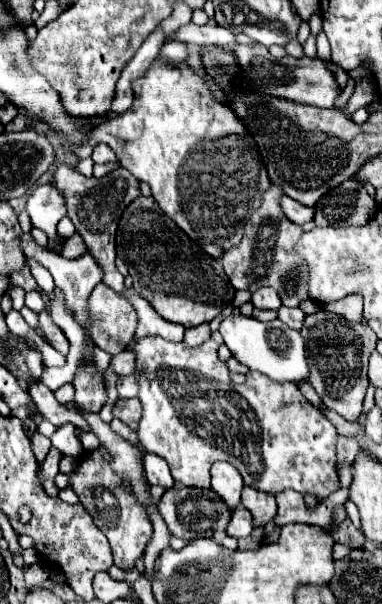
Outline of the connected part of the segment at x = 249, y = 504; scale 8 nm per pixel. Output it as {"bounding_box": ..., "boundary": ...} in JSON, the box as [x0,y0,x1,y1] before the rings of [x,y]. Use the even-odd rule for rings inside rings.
{"bounding_box":[242,486,276,528],"boundary":[[[244,486],[244,490],[242,490],[242,504],[250,510],[254,528],[266,526],[276,516],[276,498],[272,494],[256,492],[254,488]]]}

